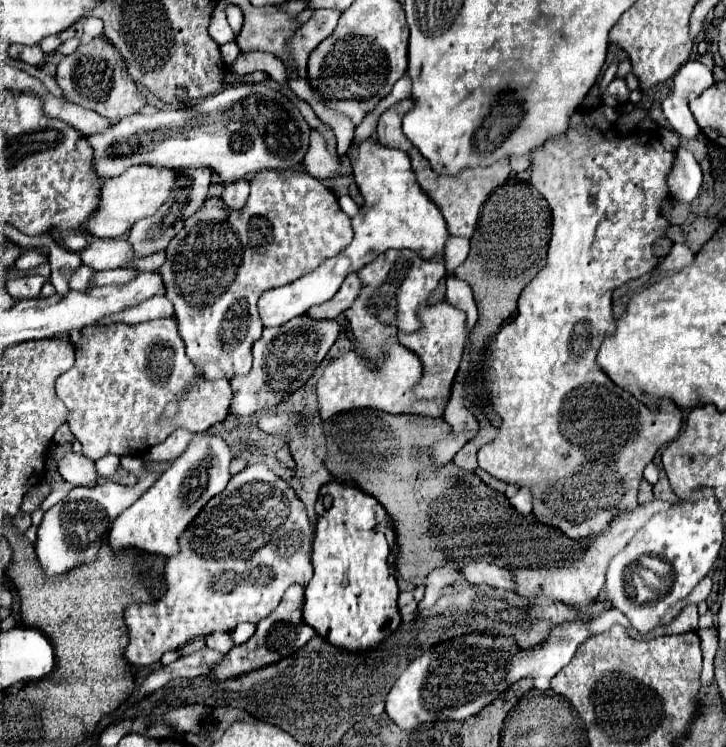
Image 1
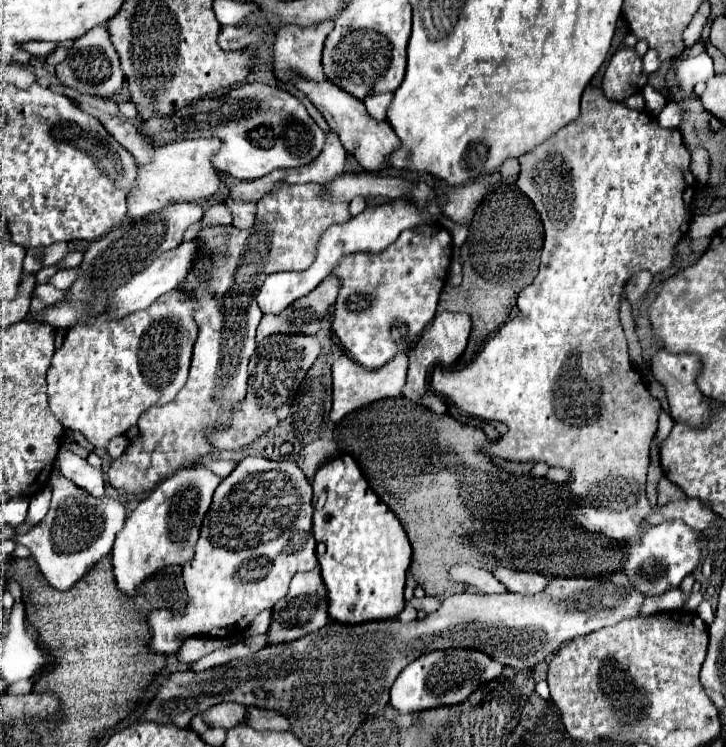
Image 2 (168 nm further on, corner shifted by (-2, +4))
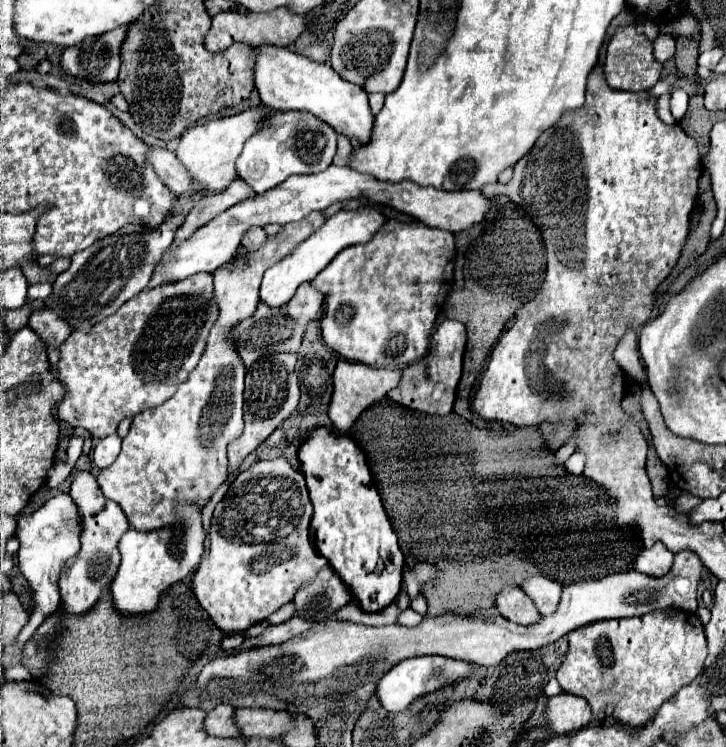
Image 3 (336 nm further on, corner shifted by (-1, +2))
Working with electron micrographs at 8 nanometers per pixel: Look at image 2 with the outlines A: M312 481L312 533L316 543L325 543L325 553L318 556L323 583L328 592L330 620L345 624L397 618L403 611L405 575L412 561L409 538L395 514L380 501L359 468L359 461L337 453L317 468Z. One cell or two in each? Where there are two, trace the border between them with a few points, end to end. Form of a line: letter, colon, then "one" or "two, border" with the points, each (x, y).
A: one

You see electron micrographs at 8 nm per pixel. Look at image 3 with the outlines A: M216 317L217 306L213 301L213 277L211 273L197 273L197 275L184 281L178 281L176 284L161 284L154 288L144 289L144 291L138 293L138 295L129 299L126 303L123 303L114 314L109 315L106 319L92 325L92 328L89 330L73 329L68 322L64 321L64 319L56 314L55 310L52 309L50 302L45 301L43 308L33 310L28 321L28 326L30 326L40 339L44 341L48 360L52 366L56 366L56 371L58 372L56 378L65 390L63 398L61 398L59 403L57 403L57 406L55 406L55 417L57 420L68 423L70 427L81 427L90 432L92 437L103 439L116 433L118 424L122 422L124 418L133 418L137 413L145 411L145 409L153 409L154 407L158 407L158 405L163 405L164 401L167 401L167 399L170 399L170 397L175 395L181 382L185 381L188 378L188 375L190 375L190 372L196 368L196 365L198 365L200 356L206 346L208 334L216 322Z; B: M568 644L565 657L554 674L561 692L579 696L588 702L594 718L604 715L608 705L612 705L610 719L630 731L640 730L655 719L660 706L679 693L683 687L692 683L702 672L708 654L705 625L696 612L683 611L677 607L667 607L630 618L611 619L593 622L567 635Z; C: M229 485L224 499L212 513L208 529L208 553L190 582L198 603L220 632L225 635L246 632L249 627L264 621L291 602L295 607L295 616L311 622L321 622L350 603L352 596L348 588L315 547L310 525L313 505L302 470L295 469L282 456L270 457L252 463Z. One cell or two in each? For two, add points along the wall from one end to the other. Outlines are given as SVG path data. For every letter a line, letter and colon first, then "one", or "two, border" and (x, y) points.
A: two, border (73, 329), (59, 345), (56, 365)
B: one
C: two, border (328, 564), (303, 583), (295, 591), (291, 601)

